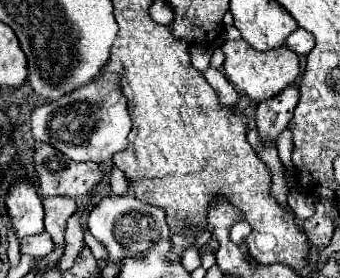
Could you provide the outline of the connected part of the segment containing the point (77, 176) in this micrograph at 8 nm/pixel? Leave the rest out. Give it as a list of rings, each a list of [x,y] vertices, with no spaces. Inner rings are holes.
[[[40,143],[34,149],[34,169],[38,191],[42,197],[64,195],[64,197],[84,197],[102,181],[102,171],[98,163],[76,163],[64,153],[58,153],[52,145]]]

